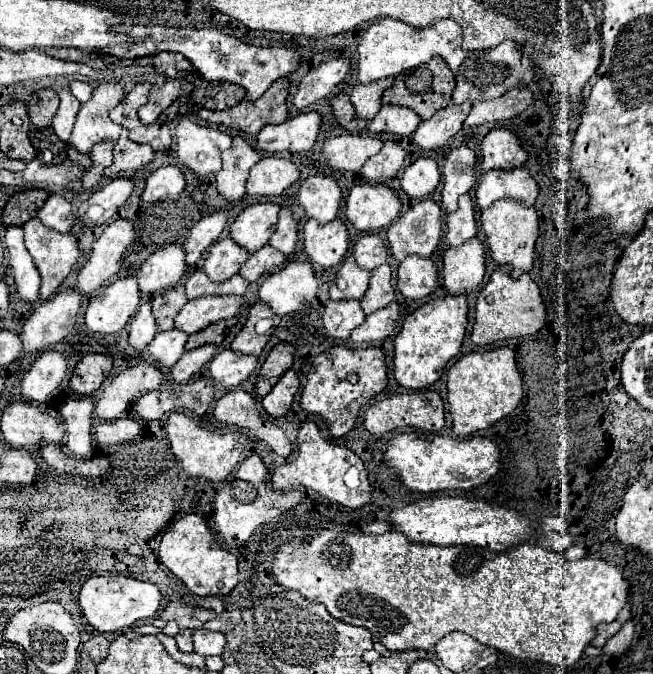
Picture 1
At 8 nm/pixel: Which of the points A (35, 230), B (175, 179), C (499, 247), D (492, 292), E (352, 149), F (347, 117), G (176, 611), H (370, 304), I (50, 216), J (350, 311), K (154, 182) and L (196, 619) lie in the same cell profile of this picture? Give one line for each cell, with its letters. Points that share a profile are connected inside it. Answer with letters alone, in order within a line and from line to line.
A
B K
C
D
E
F
G L
H
I
J

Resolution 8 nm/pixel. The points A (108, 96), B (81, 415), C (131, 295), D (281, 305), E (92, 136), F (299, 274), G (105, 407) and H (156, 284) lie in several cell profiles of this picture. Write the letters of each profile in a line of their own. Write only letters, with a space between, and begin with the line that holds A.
A E
B
C
D F
G
H

